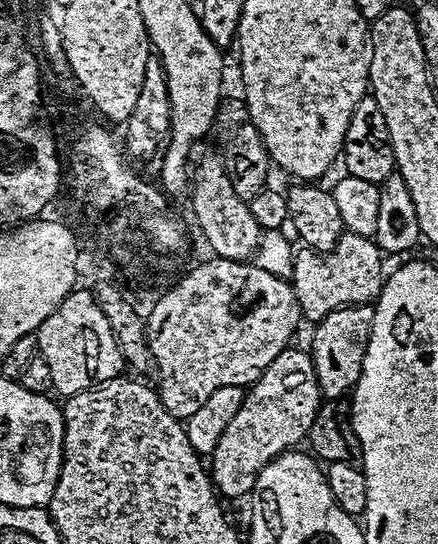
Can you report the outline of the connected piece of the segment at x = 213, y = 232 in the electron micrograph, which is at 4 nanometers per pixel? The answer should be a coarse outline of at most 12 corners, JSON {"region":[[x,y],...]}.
{"region":[[209,142],[188,160],[188,196],[202,239],[246,261],[260,229]]}

